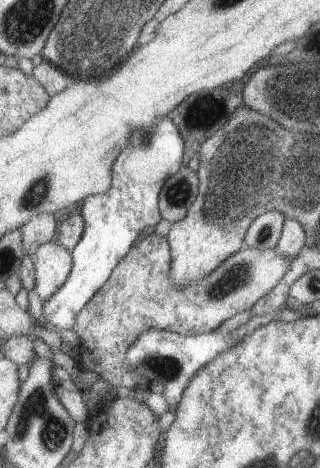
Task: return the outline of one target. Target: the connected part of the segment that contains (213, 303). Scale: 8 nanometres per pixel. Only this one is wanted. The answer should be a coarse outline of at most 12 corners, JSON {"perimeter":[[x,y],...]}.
{"perimeter":[[149,233],[75,318],[79,369],[116,387],[143,332],[211,332],[271,294],[297,255],[244,246],[177,286]]}

